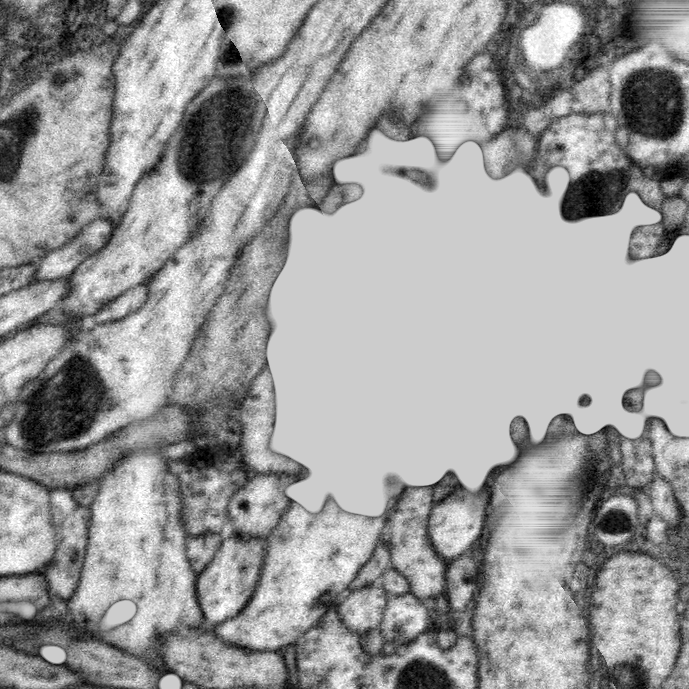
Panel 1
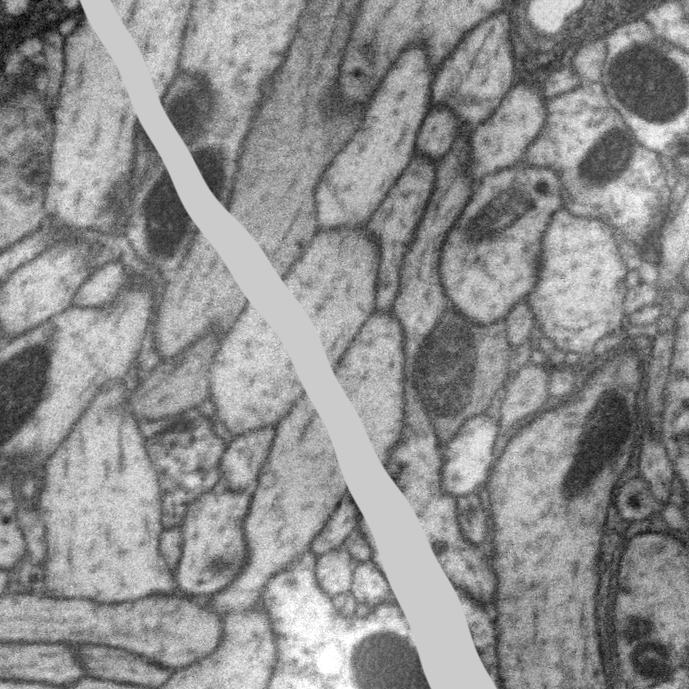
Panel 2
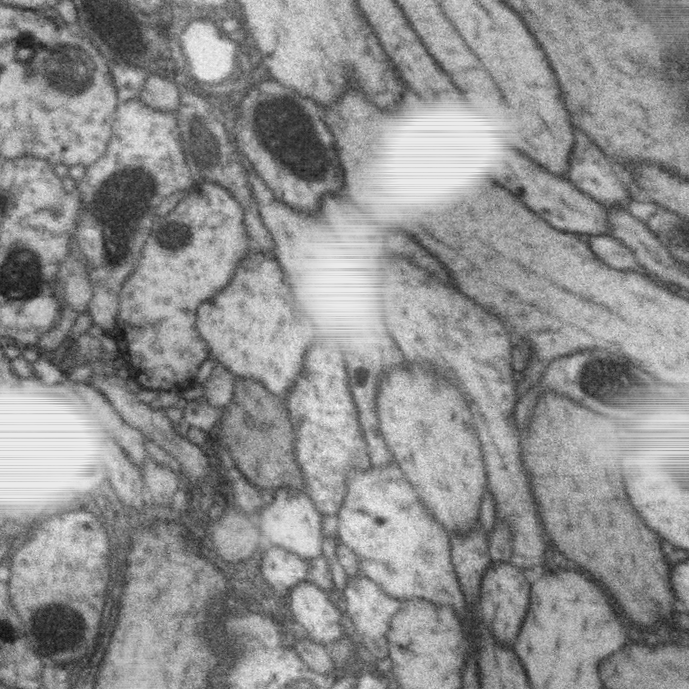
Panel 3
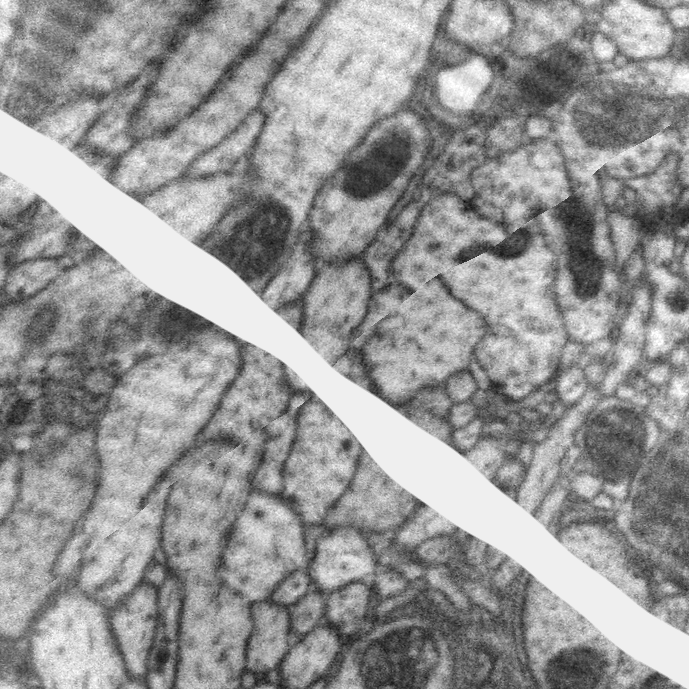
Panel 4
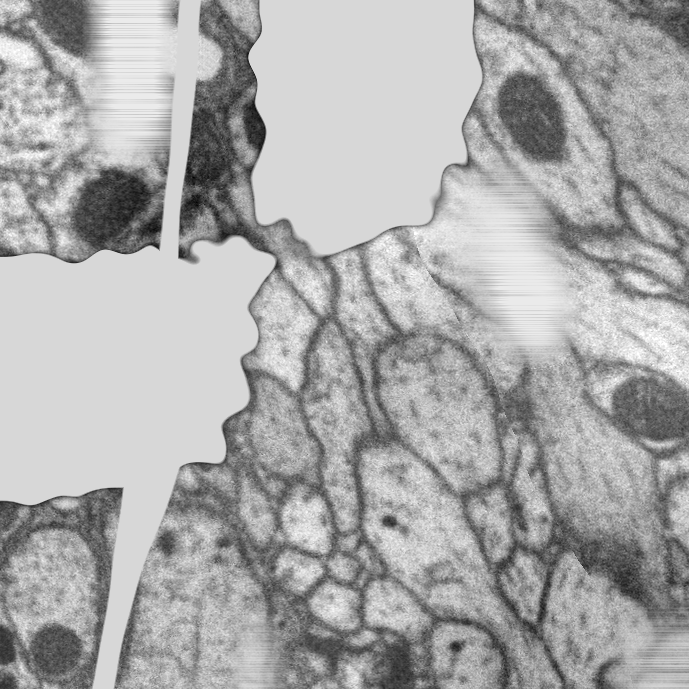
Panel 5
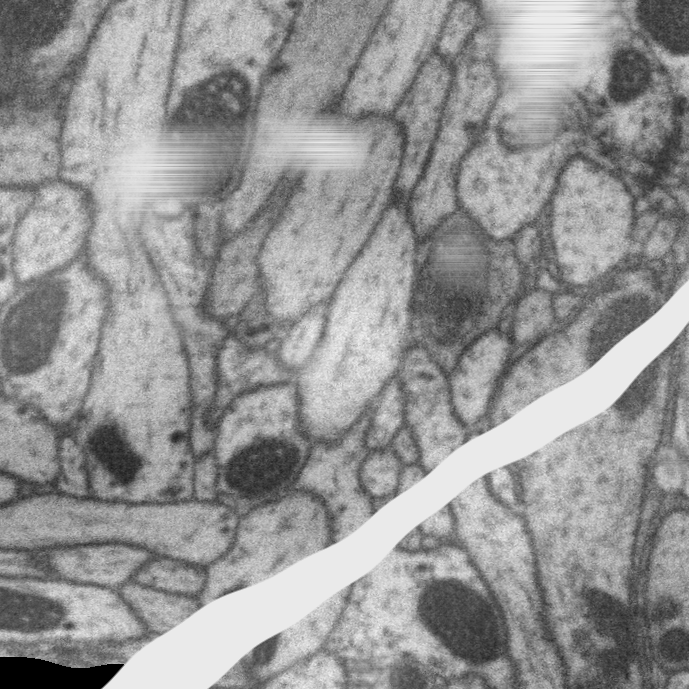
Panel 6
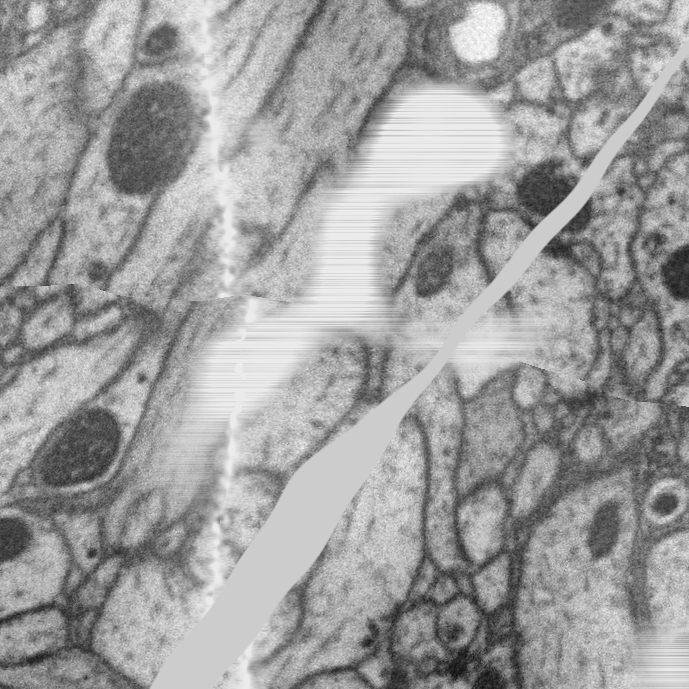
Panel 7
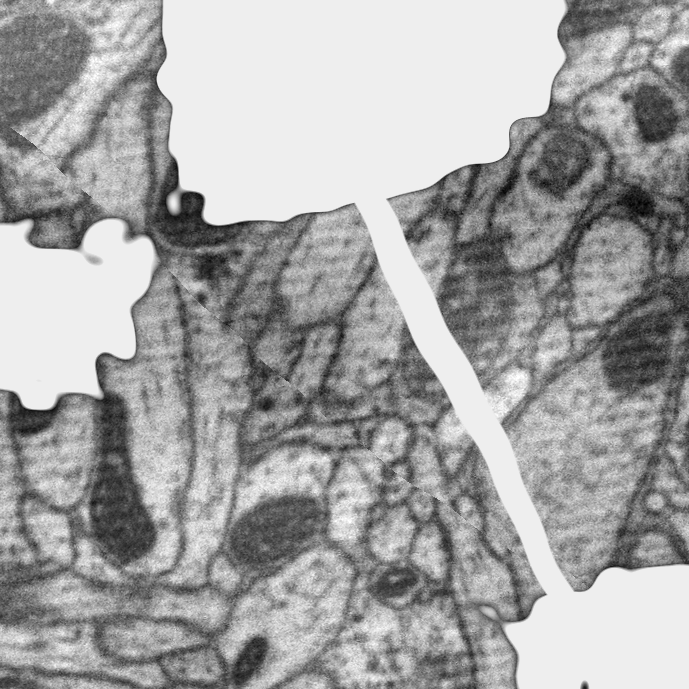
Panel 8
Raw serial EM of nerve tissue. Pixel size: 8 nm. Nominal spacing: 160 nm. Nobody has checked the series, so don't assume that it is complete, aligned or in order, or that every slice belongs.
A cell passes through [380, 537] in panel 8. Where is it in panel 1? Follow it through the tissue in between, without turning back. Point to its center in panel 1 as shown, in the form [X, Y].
[364, 610]

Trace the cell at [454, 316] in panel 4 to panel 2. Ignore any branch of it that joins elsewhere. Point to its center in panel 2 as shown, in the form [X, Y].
[490, 256]

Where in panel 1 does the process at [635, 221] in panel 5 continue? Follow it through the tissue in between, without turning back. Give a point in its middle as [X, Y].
[59, 264]

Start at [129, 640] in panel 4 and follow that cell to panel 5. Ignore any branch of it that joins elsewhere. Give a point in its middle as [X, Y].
[522, 583]

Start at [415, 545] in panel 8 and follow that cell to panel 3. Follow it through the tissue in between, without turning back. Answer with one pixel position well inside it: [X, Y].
[311, 607]

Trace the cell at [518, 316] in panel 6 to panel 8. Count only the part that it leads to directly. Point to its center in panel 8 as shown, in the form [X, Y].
[554, 344]

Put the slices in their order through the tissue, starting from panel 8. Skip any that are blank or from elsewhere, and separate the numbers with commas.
8, 6, 2, 1, 7, 5, 3, 4

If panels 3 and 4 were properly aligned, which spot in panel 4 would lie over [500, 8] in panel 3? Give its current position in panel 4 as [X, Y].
[193, 0]

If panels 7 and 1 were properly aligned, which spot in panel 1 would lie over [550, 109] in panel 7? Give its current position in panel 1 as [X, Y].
[589, 133]

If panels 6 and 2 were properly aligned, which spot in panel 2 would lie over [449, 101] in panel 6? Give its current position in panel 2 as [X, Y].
[446, 170]

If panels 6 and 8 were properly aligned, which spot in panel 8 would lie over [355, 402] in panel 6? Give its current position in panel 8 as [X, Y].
[362, 480]

